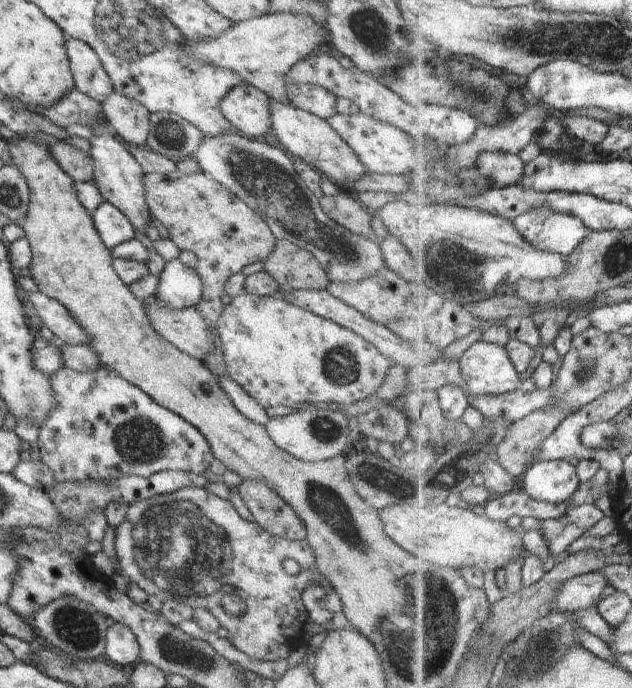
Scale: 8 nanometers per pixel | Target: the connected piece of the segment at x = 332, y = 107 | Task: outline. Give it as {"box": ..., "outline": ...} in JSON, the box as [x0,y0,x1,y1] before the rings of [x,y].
{"box":[285,83,337,121],"outline":[[[289,83],[285,85],[285,92],[295,107],[319,116],[325,121],[337,113],[337,96],[318,85],[308,83],[305,85],[295,85]]]}

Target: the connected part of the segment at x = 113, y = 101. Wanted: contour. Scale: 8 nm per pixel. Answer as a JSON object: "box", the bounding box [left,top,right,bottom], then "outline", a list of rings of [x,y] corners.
{"box":[101,90,151,147],"outline":[[[113,90],[101,105],[120,140],[137,147],[147,144],[151,112],[143,104]]]}

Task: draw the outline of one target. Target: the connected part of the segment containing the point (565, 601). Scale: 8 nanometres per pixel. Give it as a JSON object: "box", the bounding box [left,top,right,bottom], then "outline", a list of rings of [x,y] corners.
{"box":[556,571,608,613],"outline":[[[602,571],[574,577],[563,587],[556,610],[576,613],[598,607],[608,584],[608,577]]]}

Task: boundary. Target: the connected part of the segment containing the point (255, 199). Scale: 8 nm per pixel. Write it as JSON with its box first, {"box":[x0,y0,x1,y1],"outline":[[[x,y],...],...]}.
{"box":[192,131,386,283],"outline":[[[233,131],[215,137],[205,136],[192,158],[204,173],[219,182],[240,200],[243,200],[244,204],[247,204],[258,216],[261,216],[276,239],[289,240],[296,246],[311,252],[324,269],[330,283],[332,281],[355,283],[372,276],[375,272],[378,272],[378,269],[386,267],[378,242],[350,232],[347,228],[334,222],[322,210],[319,199],[314,196],[314,193],[298,176],[286,150],[283,151],[278,147],[270,146]]]}

